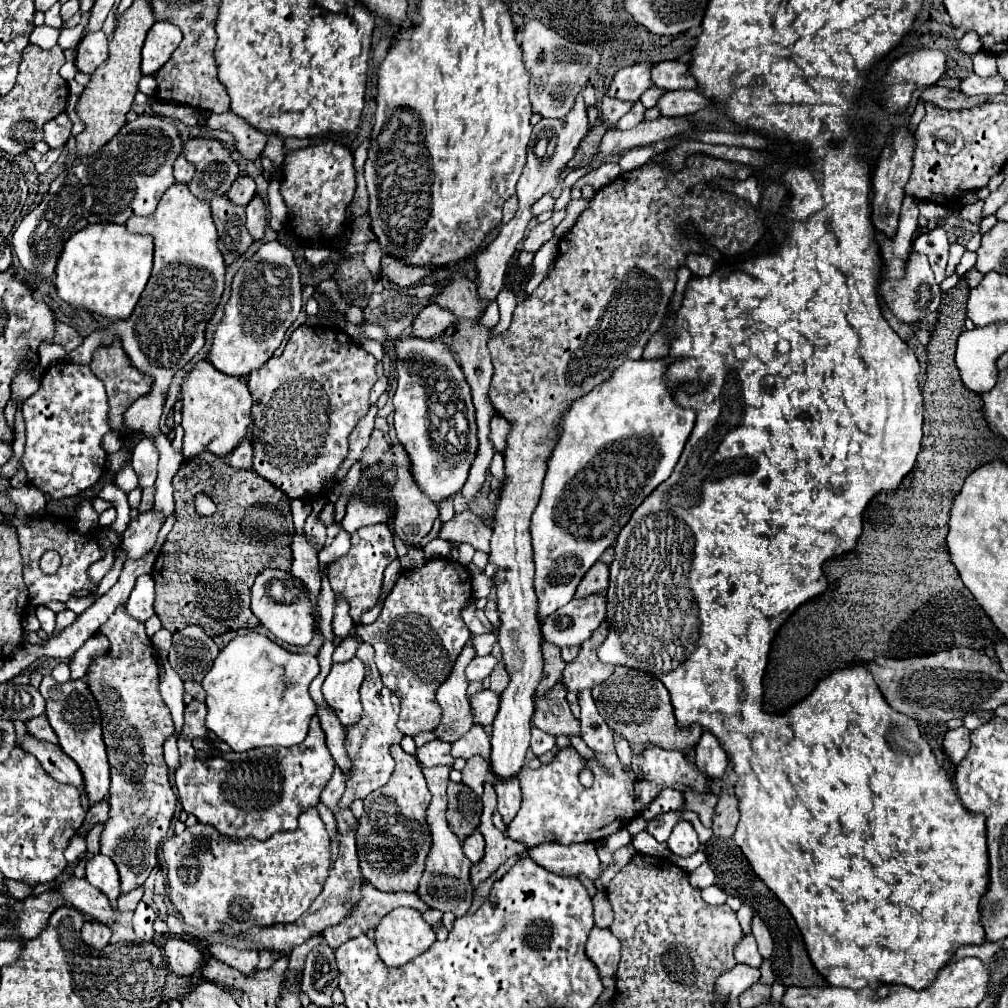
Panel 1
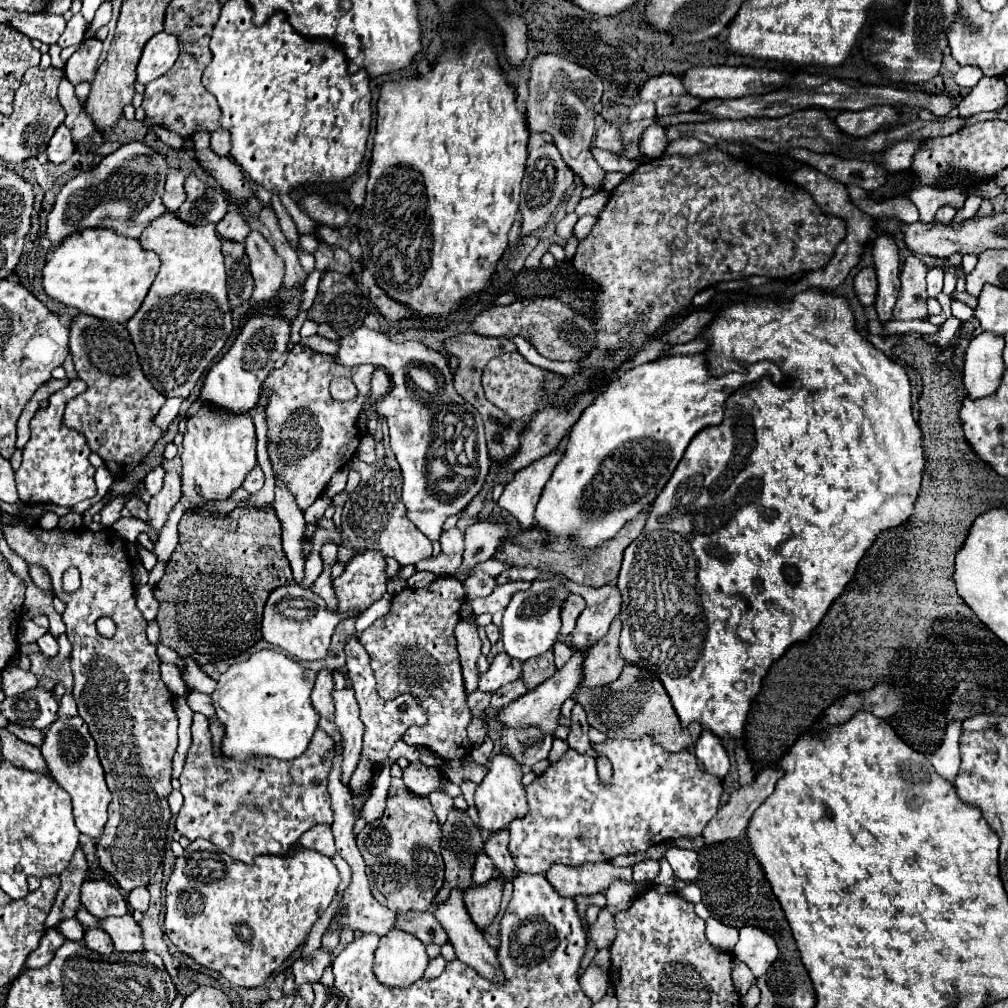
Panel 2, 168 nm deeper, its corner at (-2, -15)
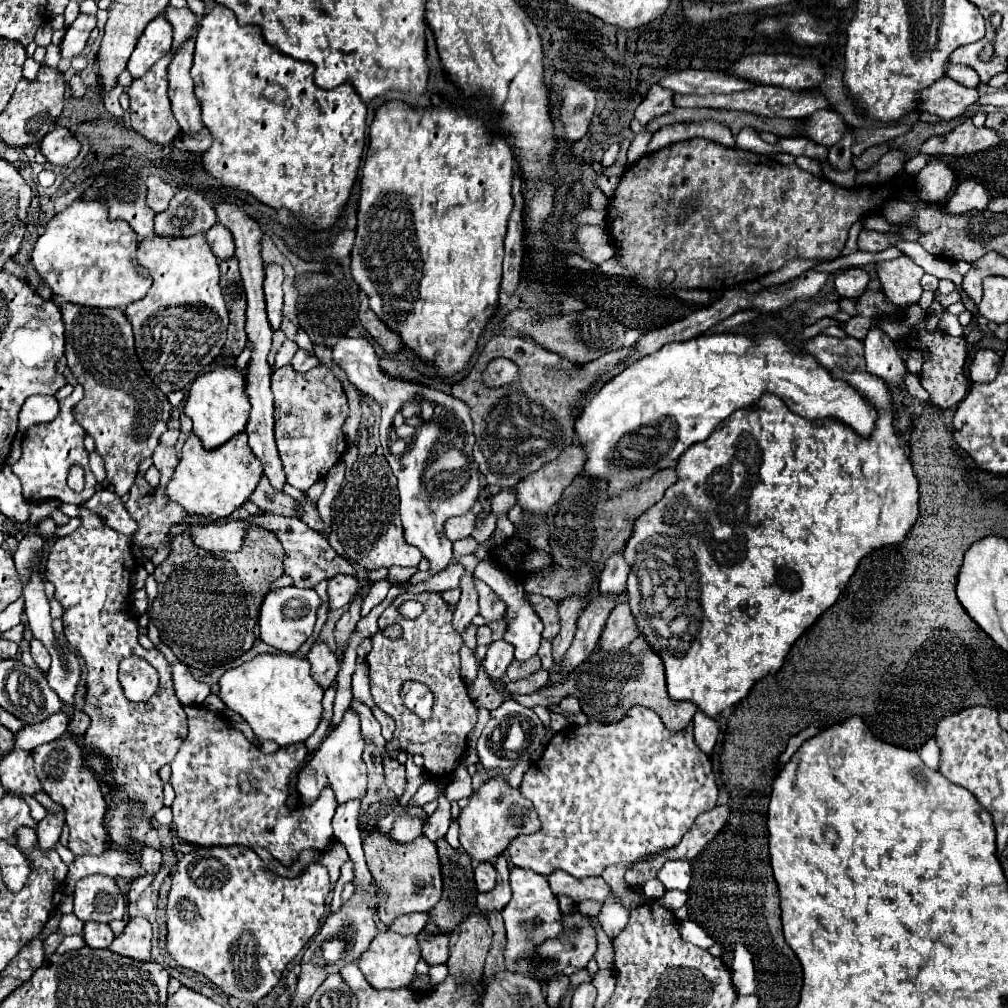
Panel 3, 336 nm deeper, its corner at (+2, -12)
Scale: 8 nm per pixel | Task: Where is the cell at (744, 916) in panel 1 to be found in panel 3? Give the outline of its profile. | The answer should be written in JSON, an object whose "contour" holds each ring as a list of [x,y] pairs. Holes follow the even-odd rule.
{"contour":[[[736,944],[734,946],[734,962],[730,968],[732,974],[732,984],[738,996],[752,994],[756,984],[754,984],[754,964],[752,964],[752,954],[748,946]]]}

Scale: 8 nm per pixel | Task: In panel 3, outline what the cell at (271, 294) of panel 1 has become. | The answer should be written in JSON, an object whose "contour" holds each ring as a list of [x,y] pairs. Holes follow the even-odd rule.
{"contour":[[[216,368],[212,372],[208,372],[208,374],[198,376],[196,382],[190,388],[188,398],[186,398],[184,414],[190,416],[190,420],[192,420],[192,434],[198,436],[198,440],[204,446],[204,450],[214,450],[214,448],[222,446],[224,442],[228,442],[232,436],[240,434],[244,430],[246,420],[248,420],[248,396],[244,392],[244,370],[238,372],[236,368]]]}

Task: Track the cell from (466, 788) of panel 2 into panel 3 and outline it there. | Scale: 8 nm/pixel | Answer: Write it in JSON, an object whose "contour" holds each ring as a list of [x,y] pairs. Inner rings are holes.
{"contour":[[[460,764],[454,774],[456,774],[456,780],[452,780],[452,782],[446,786],[446,800],[448,800],[448,802],[456,802],[456,800],[460,800],[460,798],[470,798],[470,796],[472,796],[472,786],[470,786],[472,778],[470,778],[470,774],[466,772],[466,766]]]}

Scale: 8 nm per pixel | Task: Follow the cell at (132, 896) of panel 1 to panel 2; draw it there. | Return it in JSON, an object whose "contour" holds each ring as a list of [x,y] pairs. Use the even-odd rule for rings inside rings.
{"contour":[[[140,887],[140,889],[132,891],[132,893],[128,895],[128,903],[130,903],[130,907],[132,907],[134,911],[146,913],[148,903],[150,903],[150,893],[148,893],[148,889],[146,889],[146,887]]]}

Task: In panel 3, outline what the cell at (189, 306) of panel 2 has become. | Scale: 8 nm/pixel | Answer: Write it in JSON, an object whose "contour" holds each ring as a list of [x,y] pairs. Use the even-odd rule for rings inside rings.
{"contour":[[[200,234],[180,240],[160,240],[160,236],[142,240],[138,262],[152,276],[148,294],[124,310],[134,328],[138,360],[164,394],[186,390],[226,342],[228,308],[218,286],[218,260]]]}

